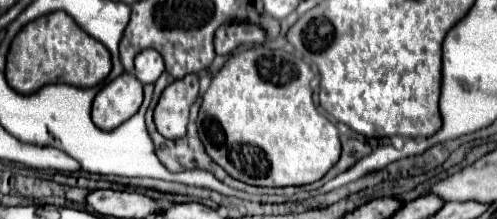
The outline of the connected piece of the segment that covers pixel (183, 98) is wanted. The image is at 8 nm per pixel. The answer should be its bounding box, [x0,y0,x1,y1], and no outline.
[154,73,198,139]

